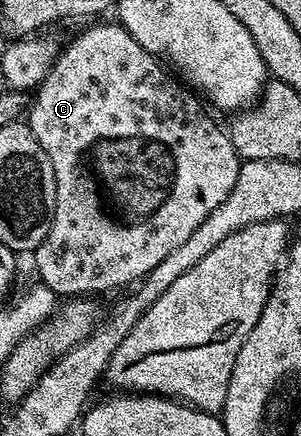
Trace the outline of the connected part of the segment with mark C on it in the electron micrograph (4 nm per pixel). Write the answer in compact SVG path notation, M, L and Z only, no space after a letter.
M119 23L92 25L89 29L82 30L65 49L63 46L59 50L56 62L52 64L52 70L35 90L36 98L33 101L31 98L27 106L26 123L30 131L34 131L34 139L42 143L42 151L50 155L50 167L54 167L56 180L54 215L46 239L34 250L34 258L36 257L36 273L40 276L37 277L39 284L54 291L57 298L88 299L96 295L92 293L108 293L111 289L120 289L123 285L130 284L131 281L139 282L154 267L158 267L158 263L162 263L166 255L170 255L170 251L178 251L178 247L182 247L182 243L186 243L186 239L190 239L190 235L194 235L194 231L202 227L202 223L223 203L226 195L230 195L238 179L242 158L237 155L227 132L223 128L220 130L208 118L207 111L200 106L201 98L185 88L175 76L167 77L163 67L165 68L157 58L147 53L125 31L123 25Z

